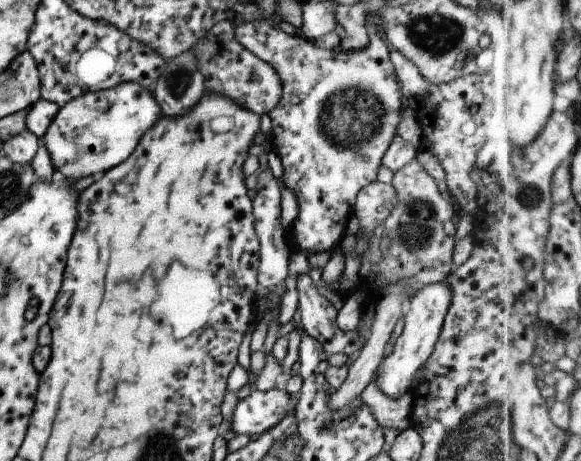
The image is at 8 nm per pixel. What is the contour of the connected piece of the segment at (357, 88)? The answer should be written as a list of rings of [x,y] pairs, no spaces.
[[[273,21],[241,23],[234,28],[235,40],[259,59],[269,63],[279,79],[282,93],[279,105],[268,113],[272,119],[271,146],[281,159],[283,174],[280,183],[293,191],[299,205],[298,215],[284,230],[289,251],[307,253],[333,252],[346,236],[347,223],[354,214],[354,205],[363,186],[377,180],[381,159],[393,137],[405,101],[395,68],[391,63],[389,44],[381,31],[368,24],[369,45],[358,50],[321,49],[303,35],[287,35]]]

